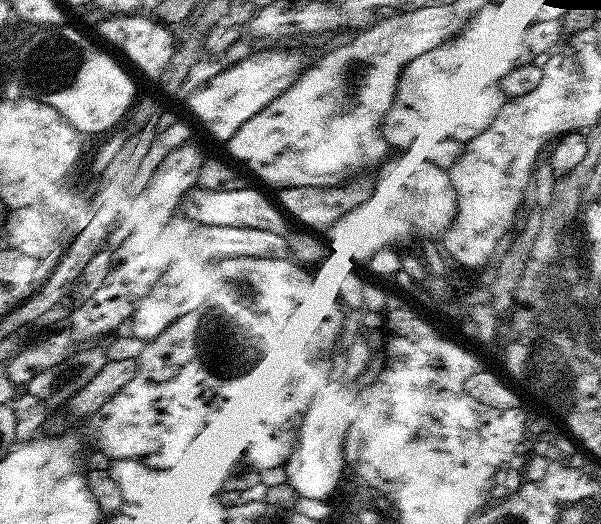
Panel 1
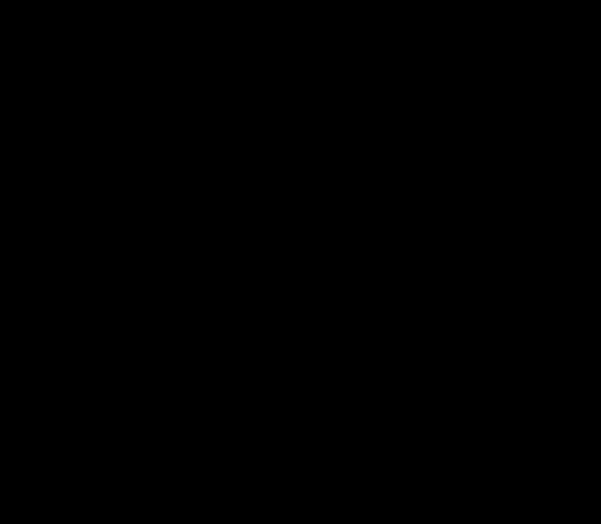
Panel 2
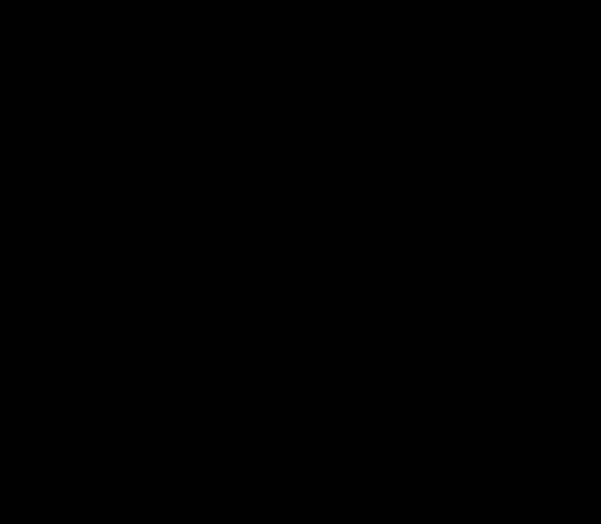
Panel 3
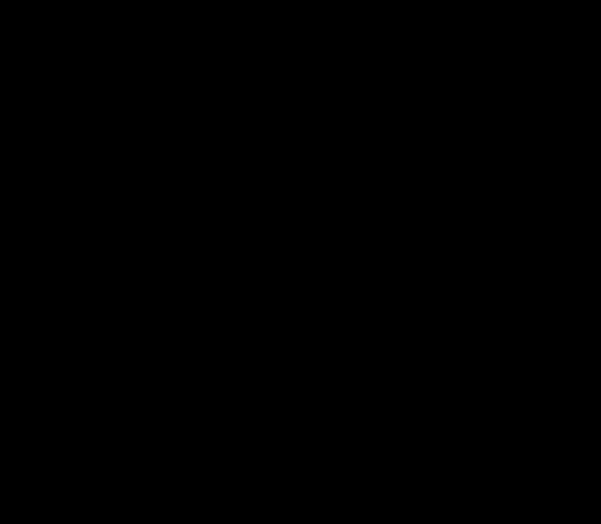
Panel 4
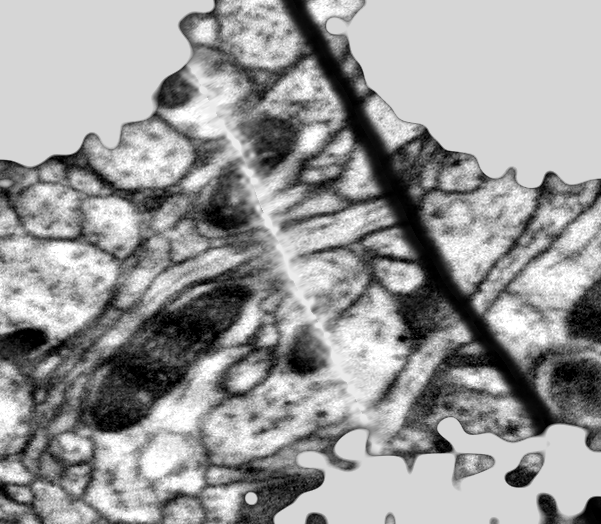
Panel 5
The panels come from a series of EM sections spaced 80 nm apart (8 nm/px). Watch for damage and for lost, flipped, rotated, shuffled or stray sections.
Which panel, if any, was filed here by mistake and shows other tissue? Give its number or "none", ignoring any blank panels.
none

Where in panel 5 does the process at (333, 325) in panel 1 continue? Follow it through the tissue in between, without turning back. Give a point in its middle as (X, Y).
(314, 375)

